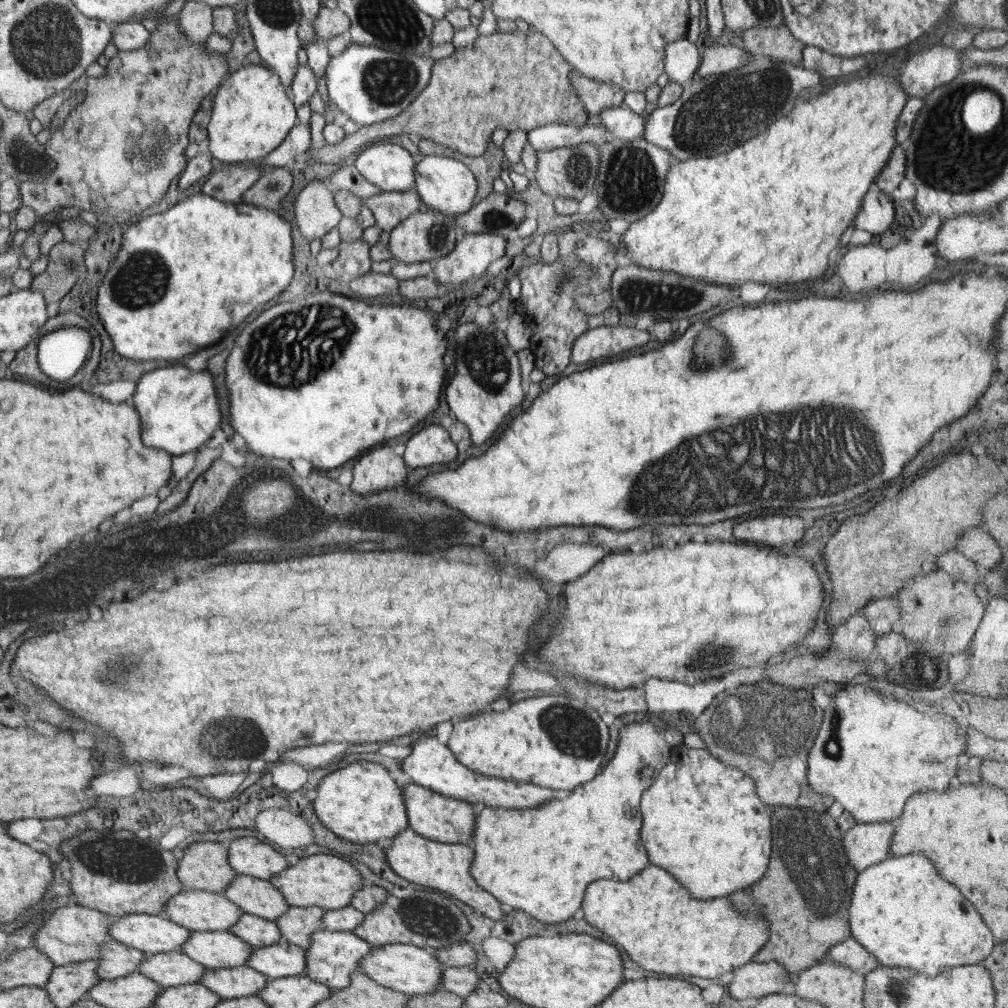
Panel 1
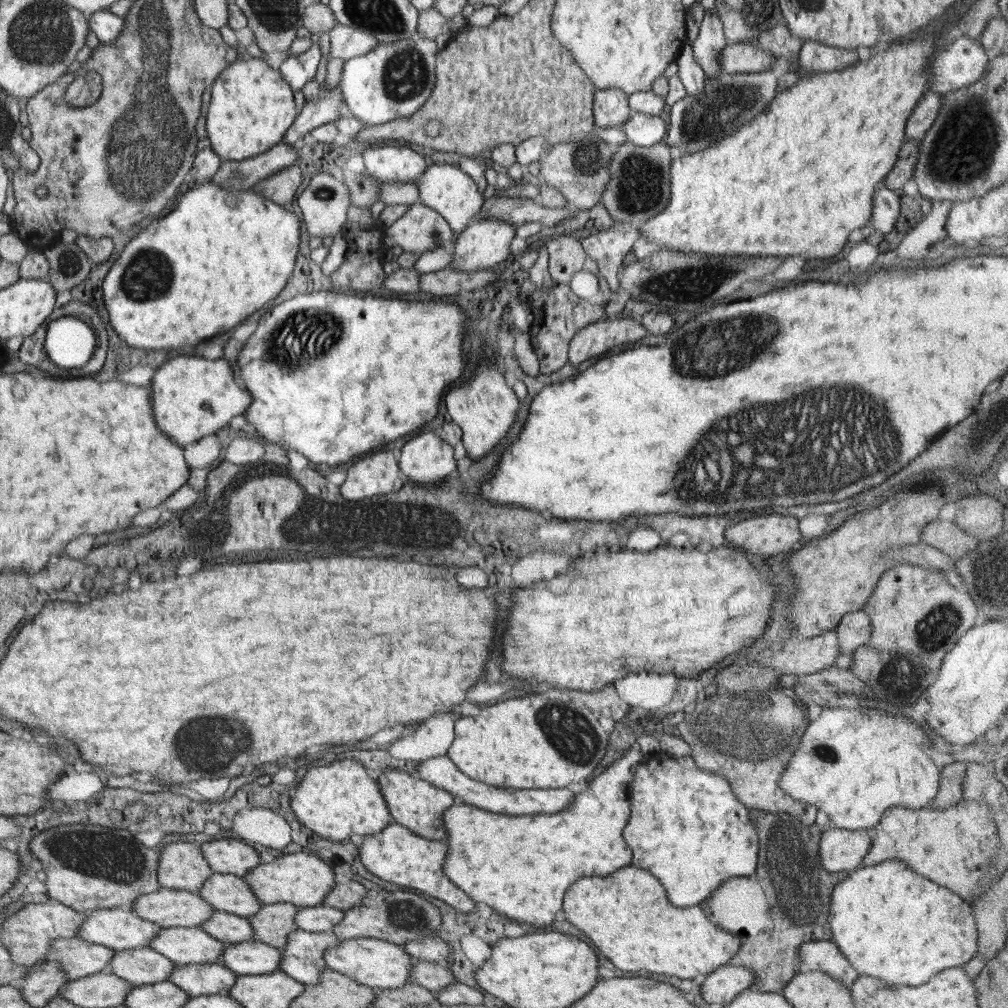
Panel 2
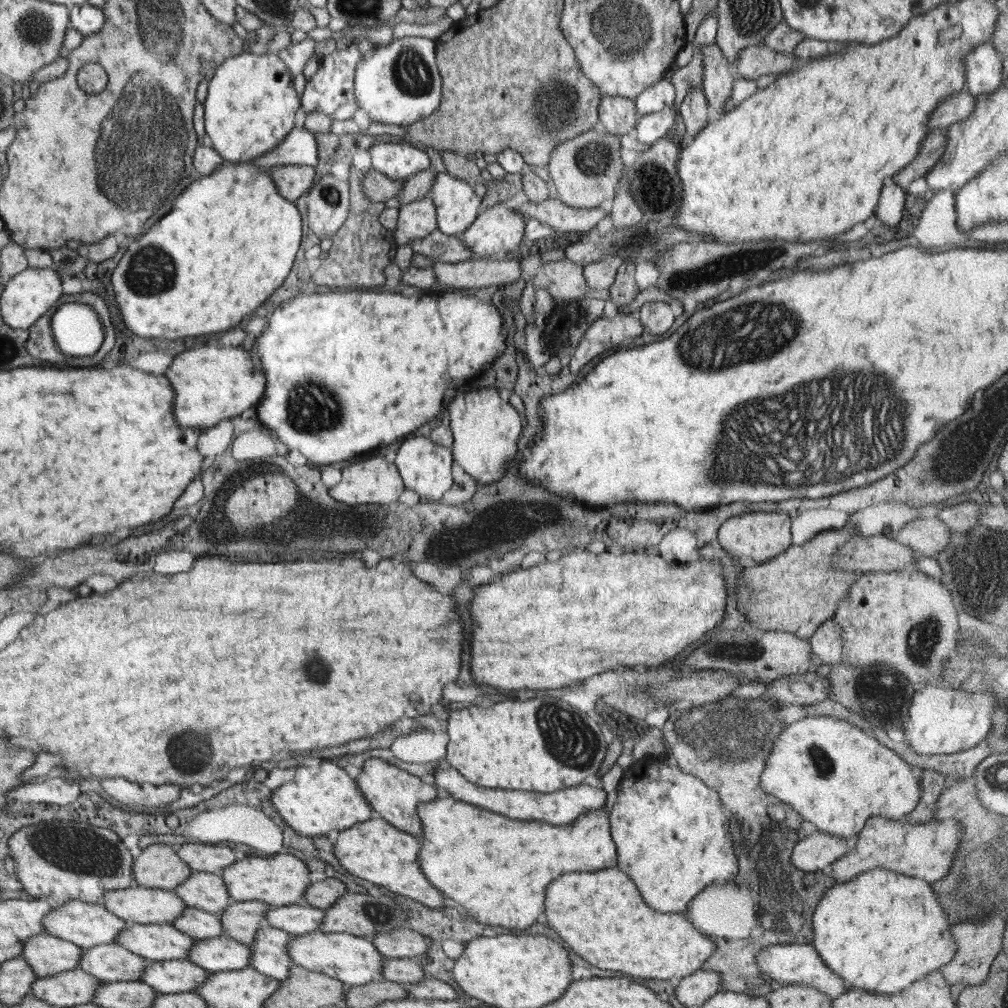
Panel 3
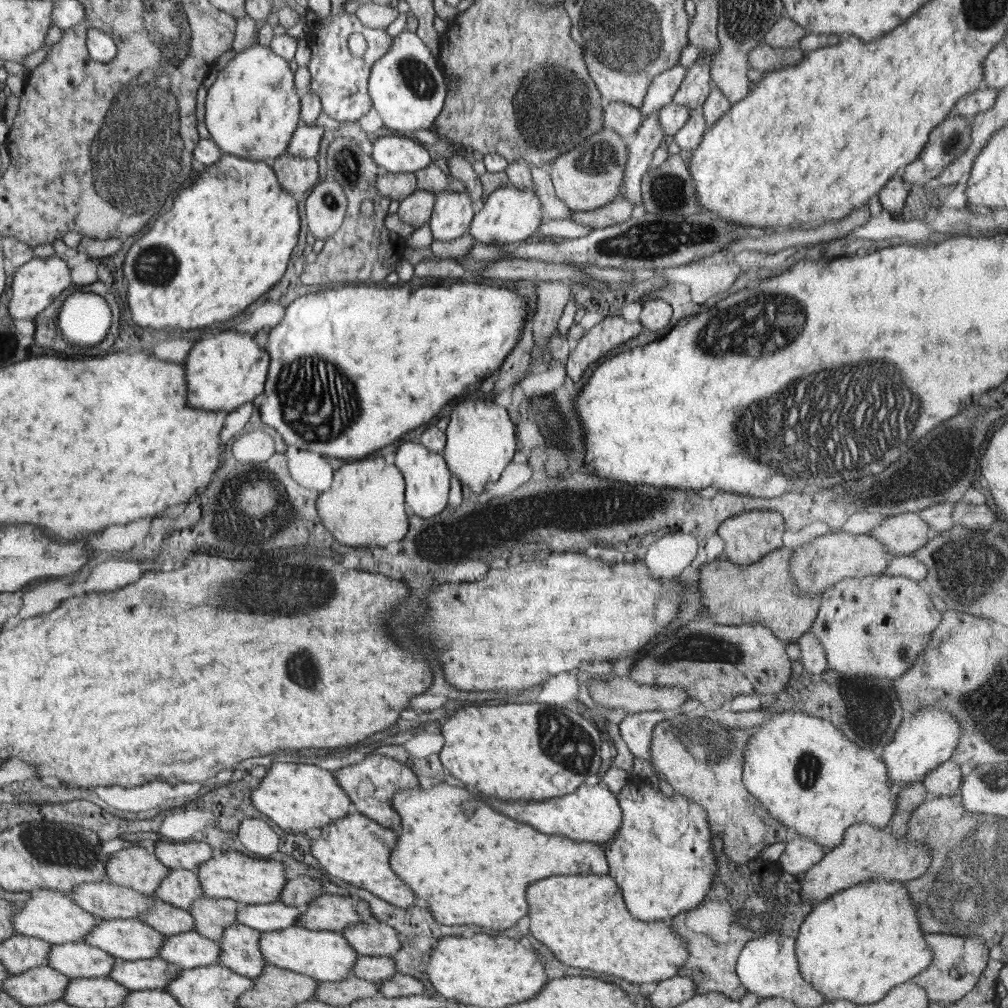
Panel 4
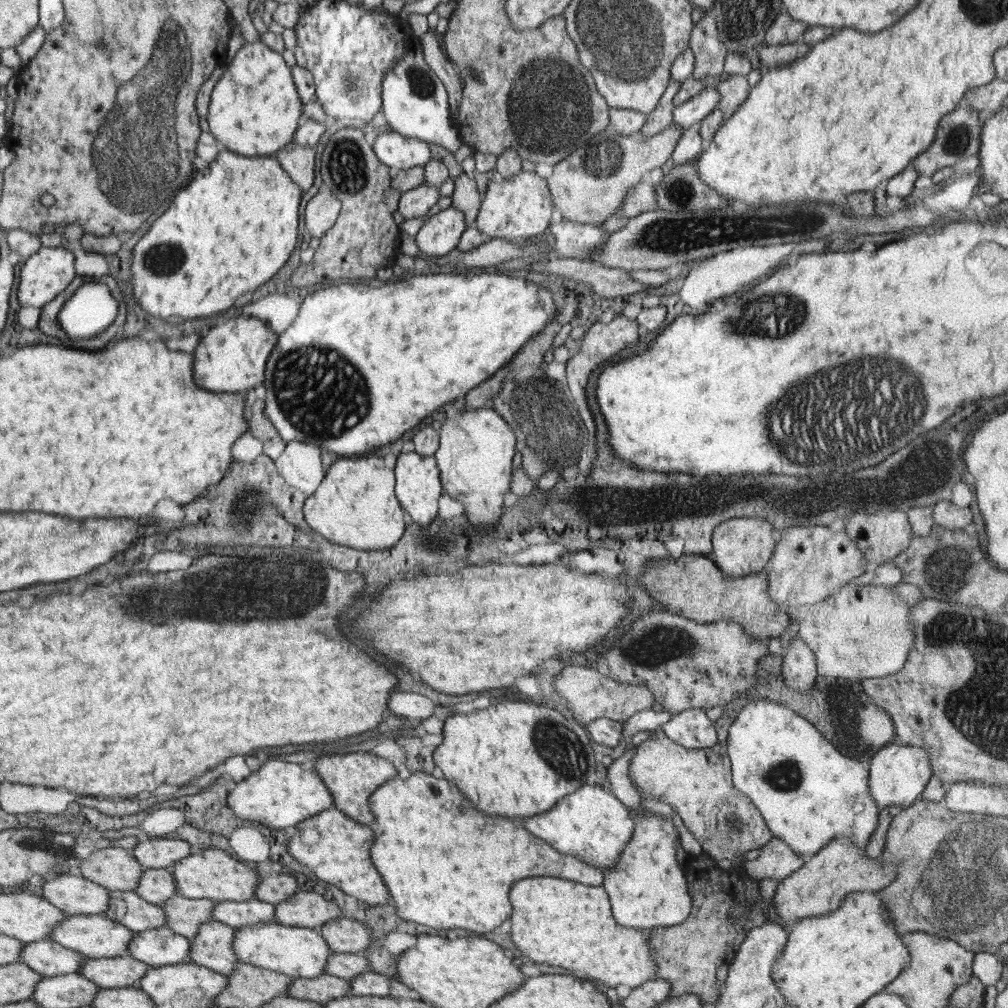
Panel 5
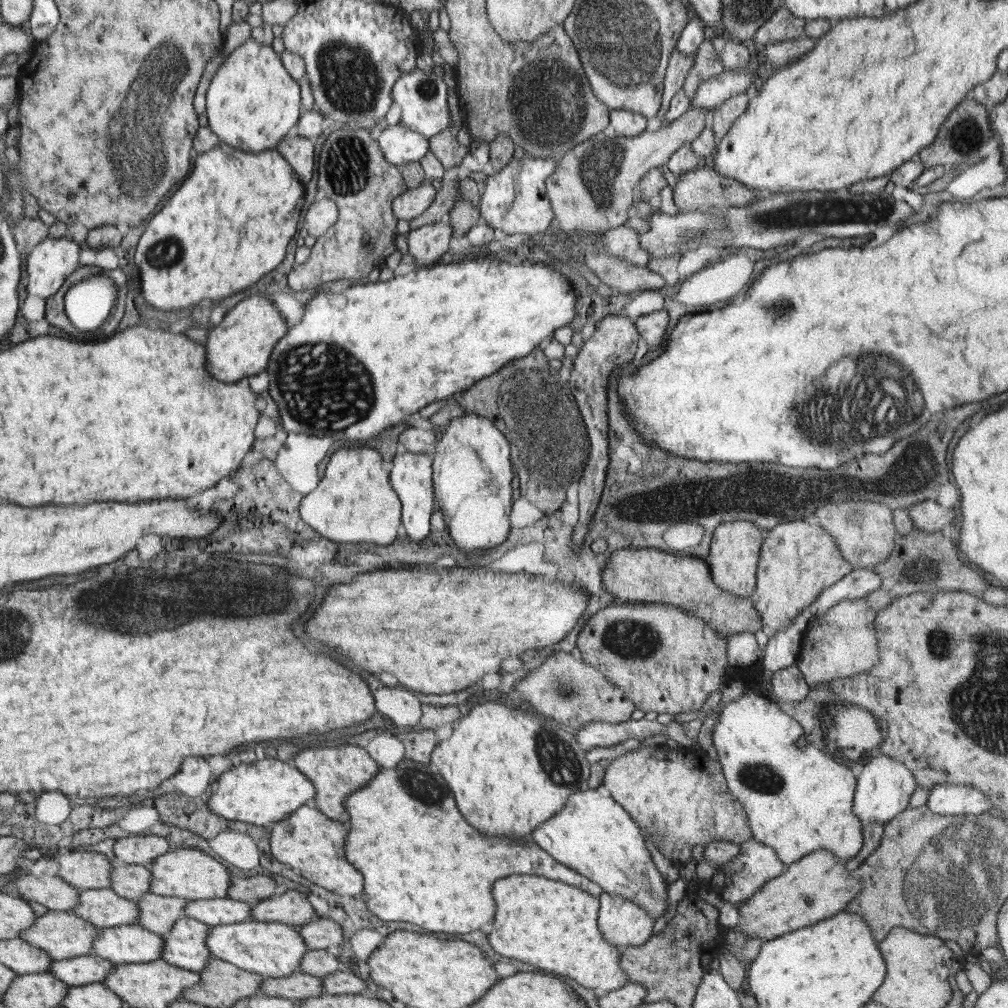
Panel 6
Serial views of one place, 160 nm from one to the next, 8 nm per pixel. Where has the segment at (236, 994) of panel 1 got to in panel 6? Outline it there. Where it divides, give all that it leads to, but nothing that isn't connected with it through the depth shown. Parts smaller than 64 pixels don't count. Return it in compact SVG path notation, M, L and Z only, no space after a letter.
M96 954L76 956L62 961L53 961L46 973L62 980L69 987L102 983L116 966Z

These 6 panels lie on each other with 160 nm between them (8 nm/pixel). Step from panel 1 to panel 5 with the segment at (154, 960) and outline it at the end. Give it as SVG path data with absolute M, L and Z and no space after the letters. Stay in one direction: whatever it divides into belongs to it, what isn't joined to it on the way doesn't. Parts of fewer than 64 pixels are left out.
M48 938L24 944L18 960L46 978L78 973L88 959Z

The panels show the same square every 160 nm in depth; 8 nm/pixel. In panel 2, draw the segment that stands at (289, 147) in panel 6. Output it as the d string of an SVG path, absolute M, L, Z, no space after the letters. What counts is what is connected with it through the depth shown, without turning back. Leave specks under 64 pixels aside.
M290 165L290 168L284 167L284 170L280 169L270 177L258 181L252 189L278 204L290 206L292 199L296 196L296 189L300 186L301 176L298 165Z

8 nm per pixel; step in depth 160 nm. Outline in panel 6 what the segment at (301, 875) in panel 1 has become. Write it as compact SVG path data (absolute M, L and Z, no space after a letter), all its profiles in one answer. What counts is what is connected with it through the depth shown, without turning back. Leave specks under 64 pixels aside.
M197 848L168 851L154 859L150 866L153 886L149 892L162 896L177 896L189 901L226 898L229 895L230 873L224 864Z

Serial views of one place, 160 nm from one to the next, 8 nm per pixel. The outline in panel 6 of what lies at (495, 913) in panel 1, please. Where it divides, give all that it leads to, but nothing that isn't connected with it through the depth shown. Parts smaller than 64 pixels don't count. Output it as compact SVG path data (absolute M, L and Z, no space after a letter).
M304 805L284 820L274 823L274 827L270 831L271 853L276 860L286 864L288 868L300 870L304 878L316 883L318 886L322 886L322 888L326 888L326 890L331 890L342 896L362 896L365 894L365 880L355 866L346 862L343 855L343 852L345 852L345 837L348 831L349 828L346 827L345 823L332 820L314 805Z

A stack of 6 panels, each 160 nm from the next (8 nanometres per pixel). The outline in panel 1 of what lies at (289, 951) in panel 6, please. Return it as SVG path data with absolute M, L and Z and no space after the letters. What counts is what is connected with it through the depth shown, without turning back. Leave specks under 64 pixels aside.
M390 944L382 947L373 947L372 953L362 957L362 961L358 961L358 973L368 976L370 980L382 987L390 988L396 992L402 992L408 996L412 995L432 995L432 993L440 990L438 985L442 983L442 966L438 962L438 958L434 956L432 950L419 948L410 944Z

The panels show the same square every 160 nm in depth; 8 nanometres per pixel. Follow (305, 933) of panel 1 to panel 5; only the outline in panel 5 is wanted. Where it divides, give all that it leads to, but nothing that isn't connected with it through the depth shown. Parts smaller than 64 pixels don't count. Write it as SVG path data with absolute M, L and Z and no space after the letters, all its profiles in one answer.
M177 894L160 906L166 913L166 927L182 936L194 938L202 924L213 920L213 910L217 903L215 900L190 899Z

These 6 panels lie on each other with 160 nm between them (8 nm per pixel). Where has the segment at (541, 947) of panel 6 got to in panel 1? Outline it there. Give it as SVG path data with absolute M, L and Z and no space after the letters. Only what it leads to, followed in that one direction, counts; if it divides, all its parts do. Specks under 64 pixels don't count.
M648 865L644 870L640 871L640 874L633 876L630 880L615 881L614 879L600 879L595 880L590 883L590 886L586 888L586 894L584 894L584 902L582 902L582 910L584 910L584 918L589 924L598 928L602 932L605 932L620 946L620 949L624 950L634 963L643 970L651 971L655 973L662 973L667 975L684 975L684 976L694 976L704 979L719 979L720 976L728 972L736 971L736 968L740 968L744 965L748 965L752 961L752 957L760 953L760 949L768 943L769 938L771 938L771 924L761 916L760 913L743 913L739 911L735 904L732 903L735 899L731 896L718 897L715 899L702 900L699 898L694 898L690 891L680 886L678 879L672 876L670 872L665 871L656 865Z

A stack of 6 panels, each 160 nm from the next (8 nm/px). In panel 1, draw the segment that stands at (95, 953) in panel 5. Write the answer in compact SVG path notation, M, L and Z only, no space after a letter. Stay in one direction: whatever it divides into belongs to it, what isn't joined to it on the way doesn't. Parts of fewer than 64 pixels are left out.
M193 931L178 952L206 968L234 968L248 964L253 946L230 931Z

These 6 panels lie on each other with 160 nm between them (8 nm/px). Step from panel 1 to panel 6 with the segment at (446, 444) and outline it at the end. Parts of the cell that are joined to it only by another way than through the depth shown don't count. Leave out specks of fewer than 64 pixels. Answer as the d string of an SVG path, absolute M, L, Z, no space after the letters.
M425 453L396 454L393 457L394 468L389 474L392 489L398 494L401 501L401 519L407 537L414 540L424 540L430 533L430 518L435 508L434 490L432 488L432 462Z

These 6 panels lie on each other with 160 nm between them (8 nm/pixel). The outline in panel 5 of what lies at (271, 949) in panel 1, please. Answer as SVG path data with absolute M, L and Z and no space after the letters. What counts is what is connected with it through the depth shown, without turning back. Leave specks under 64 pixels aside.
M168 927L138 932L130 944L128 956L150 967L164 967L187 963L192 951L189 937Z

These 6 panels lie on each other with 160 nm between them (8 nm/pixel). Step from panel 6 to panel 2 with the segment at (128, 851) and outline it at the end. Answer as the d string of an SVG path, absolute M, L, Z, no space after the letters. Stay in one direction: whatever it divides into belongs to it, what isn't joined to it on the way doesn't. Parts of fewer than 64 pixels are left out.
M238 839L208 841L201 844L201 849L213 873L242 877L261 864L260 855L252 845Z

